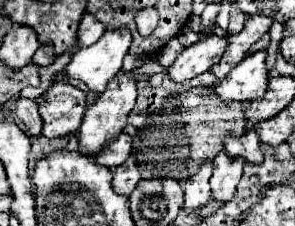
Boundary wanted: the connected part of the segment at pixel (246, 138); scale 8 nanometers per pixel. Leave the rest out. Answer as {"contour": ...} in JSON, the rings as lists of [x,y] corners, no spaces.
{"contour":[[[245,132],[239,138],[229,136],[229,140],[225,140],[225,154],[229,158],[243,158],[251,164],[263,162],[263,154],[259,150],[259,136],[255,132]]]}

